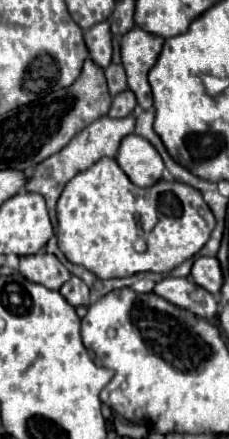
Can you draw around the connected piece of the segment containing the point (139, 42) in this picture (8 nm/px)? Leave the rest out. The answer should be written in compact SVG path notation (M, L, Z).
M133 27L121 39L121 63L127 73L127 85L135 93L137 103L143 109L153 107L153 95L147 81L147 73L155 65L163 41L163 37L147 33L139 27Z

